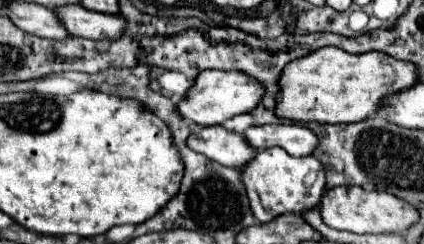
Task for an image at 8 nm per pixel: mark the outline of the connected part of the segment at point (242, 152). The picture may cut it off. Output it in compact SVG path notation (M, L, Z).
M222 125L204 127L200 133L192 133L188 143L196 153L202 153L220 165L230 165L234 169L242 169L254 157L254 147L250 147L244 135L228 131Z

